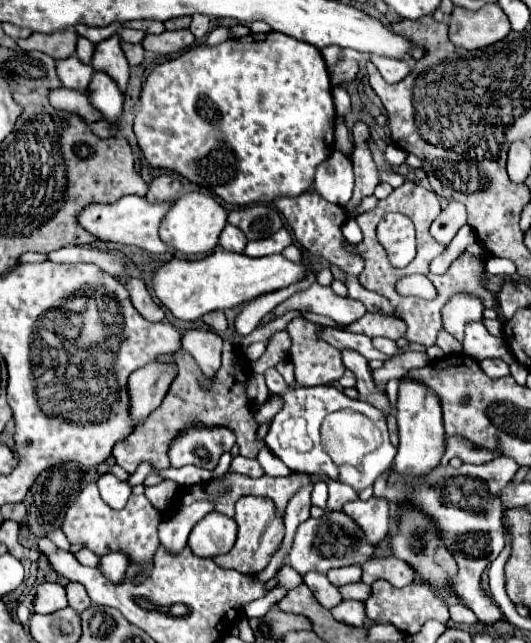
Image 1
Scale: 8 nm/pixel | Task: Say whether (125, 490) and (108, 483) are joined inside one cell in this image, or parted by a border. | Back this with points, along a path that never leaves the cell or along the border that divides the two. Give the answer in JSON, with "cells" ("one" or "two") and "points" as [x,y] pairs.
{"cells":"one","points":[[117,488]]}

